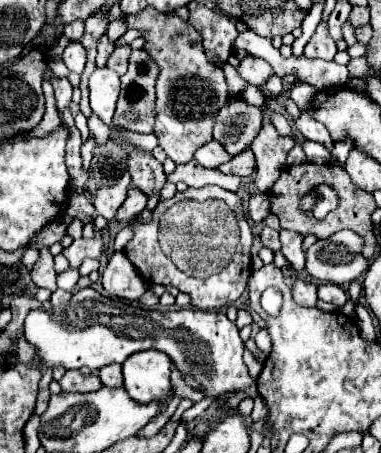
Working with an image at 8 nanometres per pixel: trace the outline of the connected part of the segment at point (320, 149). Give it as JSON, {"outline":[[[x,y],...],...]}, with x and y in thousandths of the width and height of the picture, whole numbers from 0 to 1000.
{"outline":[[[816,309],[801,313],[801,340],[806,340],[806,358],[816,358],[816,362],[858,362],[858,358],[869,358],[864,331],[848,318],[832,318],[832,313],[816,313]]]}

